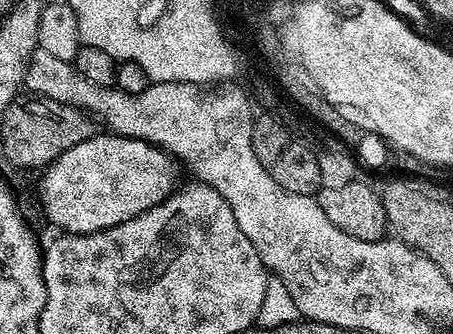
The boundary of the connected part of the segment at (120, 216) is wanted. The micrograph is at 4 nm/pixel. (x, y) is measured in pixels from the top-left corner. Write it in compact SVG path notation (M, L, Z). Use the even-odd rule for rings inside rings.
M95 133L94 137L68 148L68 152L41 171L38 194L42 197L42 210L52 225L68 234L107 230L140 216L140 212L174 193L174 166L175 159L160 146L121 138L119 134Z

